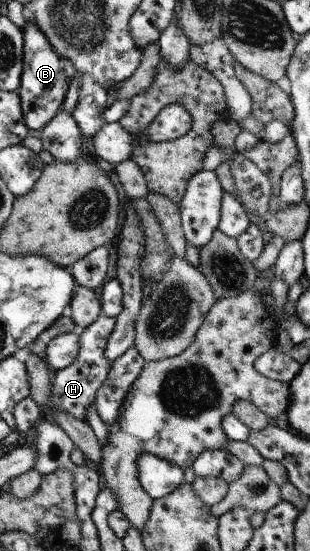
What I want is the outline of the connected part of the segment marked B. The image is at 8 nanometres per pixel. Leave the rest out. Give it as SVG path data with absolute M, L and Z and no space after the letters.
M30 16L25 17L24 29L24 73L18 93L23 103L25 122L33 134L40 130L62 110L63 100L69 89L73 76L76 75L75 65L61 57L53 45L47 41L43 31L35 25Z

